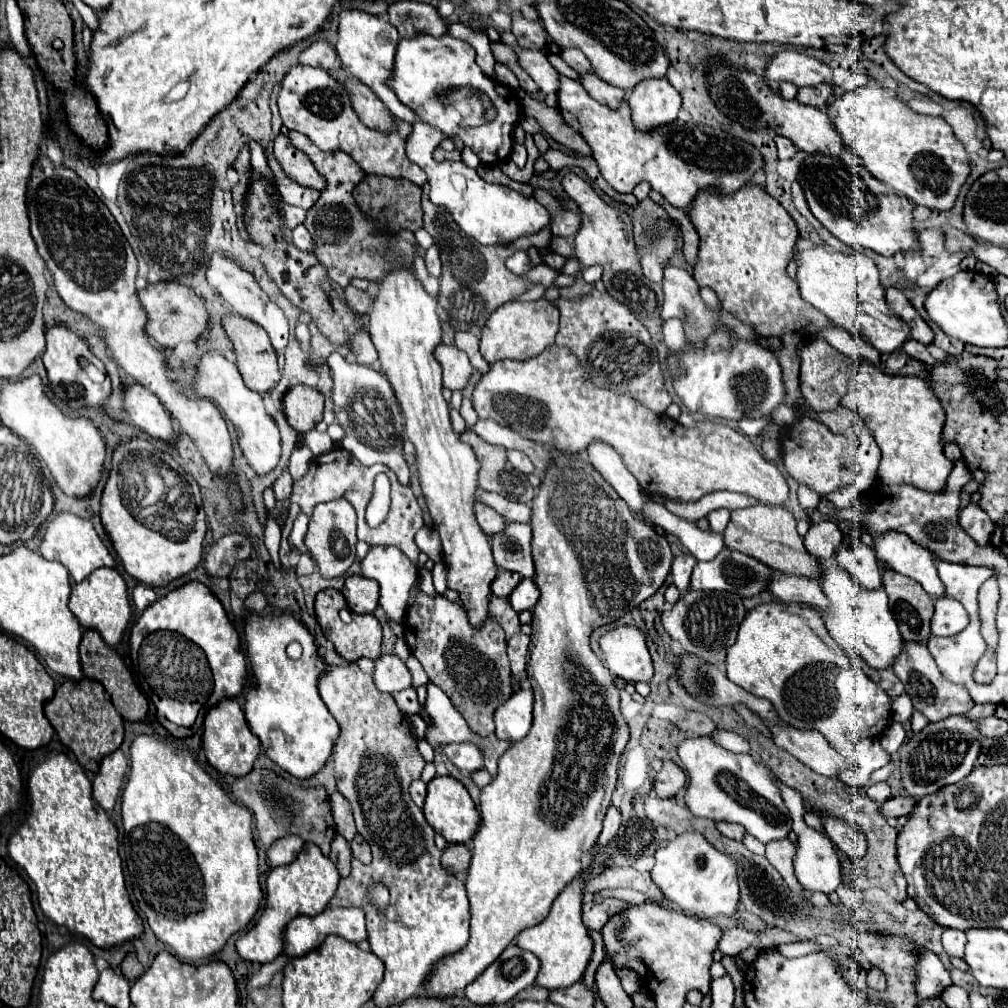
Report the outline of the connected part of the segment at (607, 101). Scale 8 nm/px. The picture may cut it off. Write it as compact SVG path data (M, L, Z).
M591 72L579 74L579 82L581 82L581 86L587 90L587 94L593 100L597 100L597 102L601 102L601 104L605 104L609 108L617 108L619 100L623 100L623 96L625 96L623 90L619 90L619 88L615 88L615 86L603 82L603 80L599 80Z

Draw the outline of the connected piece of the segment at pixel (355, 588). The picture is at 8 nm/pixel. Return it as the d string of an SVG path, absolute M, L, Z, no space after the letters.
M349 576L345 580L343 596L349 610L355 614L373 614L379 606L379 586L375 580L369 580L365 576Z

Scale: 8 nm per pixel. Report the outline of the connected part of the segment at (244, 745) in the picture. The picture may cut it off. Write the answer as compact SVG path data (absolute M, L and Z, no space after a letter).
M225 698L215 708L211 708L205 716L205 732L203 732L203 750L207 754L209 764L221 772L231 776L245 776L251 772L253 762L259 754L259 738L249 730L243 710L237 700Z

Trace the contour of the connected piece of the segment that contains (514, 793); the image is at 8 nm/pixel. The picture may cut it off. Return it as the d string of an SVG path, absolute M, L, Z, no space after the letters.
M551 450L551 462L543 474L541 486L539 486L539 494L533 498L531 502L531 528L533 528L533 540L531 540L531 548L533 548L533 562L535 562L535 584L541 590L541 598L533 608L533 634L531 634L531 644L528 647L527 653L527 674L528 680L533 688L533 726L529 730L529 734L519 740L519 744L511 744L511 748L507 748L507 752L499 758L499 772L497 776L491 780L491 784L487 784L485 788L481 788L481 826L473 836L473 858L471 858L471 866L467 870L467 896L469 896L469 904L471 904L471 938L469 944L463 952L459 952L459 956L453 956L453 960L445 960L443 964L439 964L439 968L435 968L435 976L431 976L431 984L427 984L427 990L433 996L451 996L455 990L465 988L467 984L471 984L475 978L481 976L481 972L491 966L499 954L513 944L515 936L527 928L527 926L535 926L539 924L553 900L561 894L561 890L573 880L577 878L577 874L581 872L581 856L587 854L593 844L597 842L601 828L603 828L603 816L607 812L607 808L611 806L611 794L615 790L615 782L617 782L617 762L619 756L623 752L623 748L629 742L629 730L627 724L619 712L619 690L613 684L613 676L609 672L609 668L597 658L597 654L591 650L589 638L591 632L603 624L613 624L617 622L625 612L637 608L643 600L647 600L649 596L653 596L657 592L657 588L665 582L671 562L669 562L669 544L665 540L665 536L657 534L649 524L645 524L643 520L635 518L635 514L629 510L629 506L621 500L621 496L613 490L611 484L607 484L607 480L585 460L583 454L571 454L571 452L559 452L559 450Z

